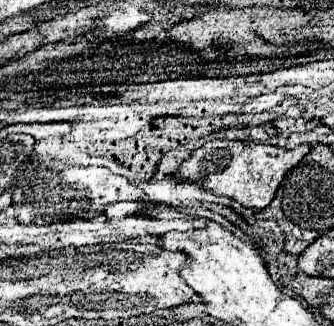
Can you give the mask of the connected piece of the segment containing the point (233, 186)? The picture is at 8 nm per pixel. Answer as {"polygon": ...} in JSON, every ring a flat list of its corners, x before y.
{"polygon":[[212,139,206,145,198,147,190,159,186,159,174,181,184,179,192,183,200,183,204,189,220,193,224,197,232,197,244,207,254,211,262,211,272,199,276,189,280,187,284,175,302,161,302,157,312,149,312,145,300,145,296,149,284,149,266,143,254,141,228,141,228,139]]}

